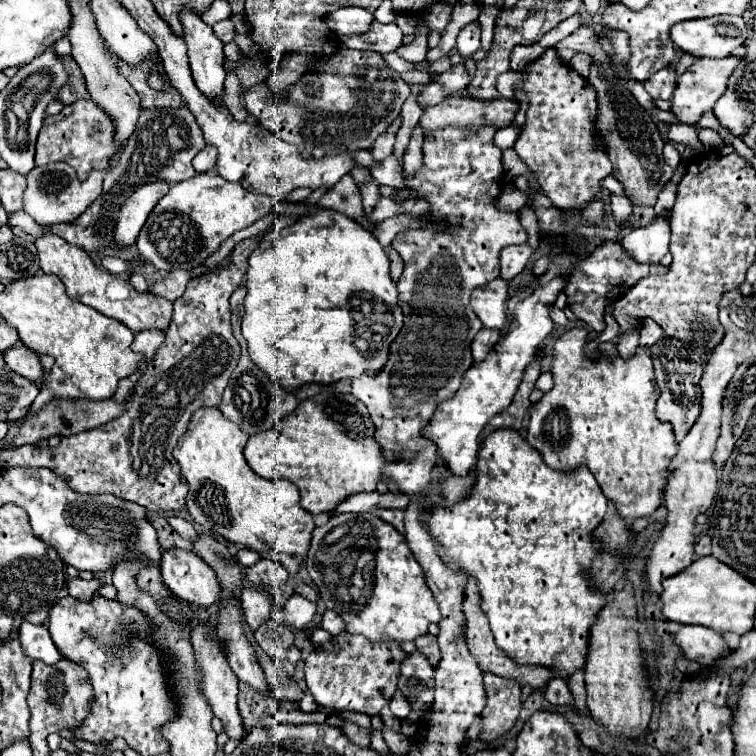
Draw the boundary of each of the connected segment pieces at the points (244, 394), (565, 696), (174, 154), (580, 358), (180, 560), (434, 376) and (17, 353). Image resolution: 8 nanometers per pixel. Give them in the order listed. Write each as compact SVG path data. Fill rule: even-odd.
M239 286L233 296L231 296L231 324L233 324L233 336L237 338L239 346L241 346L241 358L237 368L233 370L233 376L223 392L223 402L221 402L221 412L233 420L235 424L239 424L239 428L243 432L257 434L263 430L273 428L283 416L291 414L297 406L297 398L293 392L283 390L277 380L269 380L269 376L265 376L265 372L261 372L261 368L257 368L257 364L253 364L253 360L249 360L247 348L245 348L245 338L241 336L241 318L243 318L243 298L245 298L245 286Z
M559 676L551 678L549 684L545 686L545 698L551 702L551 704L573 704L573 698L571 698L571 692L567 688L567 682Z
M187 108L141 110L137 132L129 138L117 168L105 174L101 196L77 220L69 224L55 224L44 226L44 228L51 230L54 234L59 234L69 244L75 244L89 254L109 248L113 244L113 228L117 226L117 212L121 210L121 204L125 204L127 196L137 186L149 184L153 180L165 180L165 182L175 184L175 182L193 178L197 172L191 166L191 160L203 146L205 146L203 132Z
M571 328L555 340L551 356L551 374L555 386L545 392L537 404L531 406L527 440L543 454L543 460L551 468L573 470L585 464L597 478L603 494L617 506L623 518L633 520L639 516L651 516L663 500L663 488L667 484L667 466L677 454L673 426L657 420L655 416L659 388L655 384L653 362L641 346L637 346L635 356L629 358L621 358L619 354L605 356L599 348L597 356L589 358L585 354L587 344L587 328Z
M171 548L163 552L161 578L173 596L203 608L217 602L221 594L215 572L187 550Z
M445 128L425 138L423 144L425 166L413 178L407 180L407 186L411 186L415 192L399 190L399 200L405 200L409 196L419 196L429 200L431 202L429 216L443 218L453 228L403 230L395 236L393 248L405 260L405 270L397 282L399 308L403 310L403 328L399 336L391 342L389 358L385 366L375 374L365 372L359 378L353 378L351 394L367 406L369 416L375 424L375 440L377 444L381 444L381 452L389 456L385 460L383 474L399 486L399 492L409 492L409 496L417 496L417 492L425 490L425 484L433 480L431 468L437 462L437 446L431 444L431 440L427 440L421 434L421 430L429 424L429 418L437 410L437 404L451 400L455 396L465 372L473 364L471 342L475 334L481 330L481 322L469 306L471 290L499 278L501 248L509 244L527 242L527 232L519 224L519 216L511 212L499 212L495 208L495 200L499 198L505 180L505 172L501 166L501 150L493 144L495 132L497 132L495 128L483 128L473 136L465 136L463 130ZM395 454L399 454L397 460L393 458Z
M17 342L13 348L5 350L3 356L5 356L7 366L13 372L17 372L19 376L23 376L23 378L27 378L27 380L31 380L35 384L39 382L39 378L41 378L41 362L39 362L39 356L33 350L29 350L21 342Z

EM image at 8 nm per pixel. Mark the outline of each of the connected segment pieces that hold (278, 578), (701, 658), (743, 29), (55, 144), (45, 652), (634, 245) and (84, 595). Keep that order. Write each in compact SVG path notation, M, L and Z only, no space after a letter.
M261 558L255 566L247 568L245 574L257 586L271 586L275 594L281 592L281 586L285 584L289 576L281 564L277 564L275 560L265 560L265 558Z
M681 626L673 638L673 644L683 652L685 658L699 662L701 666L709 666L729 652L727 644L717 632L701 626Z
M713 16L679 22L671 28L671 40L695 58L725 58L747 40L747 24L741 16Z
M77 100L65 106L59 114L47 116L35 146L35 164L47 162L67 162L77 170L77 176L85 180L87 172L93 168L107 168L113 148L113 122L101 112L101 108L93 100Z
M23 622L19 628L19 640L21 640L23 652L31 660L41 660L45 664L55 664L57 660L61 660L61 654L53 644L47 626L43 624L35 626L31 622Z
M667 212L659 214L657 220L645 228L631 228L621 244L641 264L659 264L661 258L669 252L669 220Z
M69 580L67 582L67 588L69 588L69 594L77 600L83 600L83 602L89 602L93 596L97 596L99 588L103 586L101 580Z

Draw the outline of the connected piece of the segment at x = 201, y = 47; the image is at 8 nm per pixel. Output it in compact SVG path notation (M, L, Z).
M189 6L181 10L181 24L197 88L209 98L219 98L227 74L223 68L223 42L215 36L213 26L205 24L201 14L195 14Z

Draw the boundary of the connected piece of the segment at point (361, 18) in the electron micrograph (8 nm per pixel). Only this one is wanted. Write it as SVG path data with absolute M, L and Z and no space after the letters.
M339 8L325 18L331 32L347 34L347 36L367 32L371 20L373 20L373 14L365 12L363 8Z

